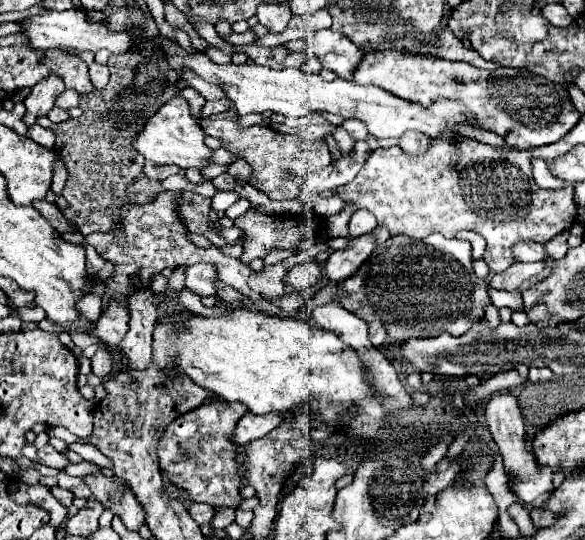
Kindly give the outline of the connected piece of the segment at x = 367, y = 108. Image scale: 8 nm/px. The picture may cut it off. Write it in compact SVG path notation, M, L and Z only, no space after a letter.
M158 35L154 39L154 45L158 45L158 49L162 49L166 53L166 61L170 61L170 67L180 77L184 75L184 69L190 69L200 79L220 81L224 95L230 101L234 101L234 107L240 115L272 111L272 113L282 113L284 117L302 117L302 115L308 115L314 111L328 111L328 113L340 115L344 119L348 119L348 117L360 119L368 127L368 133L374 135L376 139L388 139L388 137L398 139L406 131L418 131L430 139L446 139L454 145L450 169L456 169L456 165L460 163L458 143L464 137L460 133L460 127L472 127L472 129L478 127L474 117L470 117L470 113L466 113L464 105L460 105L456 101L436 99L430 107L422 109L420 105L394 97L374 85L356 85L350 81L342 81L340 77L336 77L334 81L328 83L320 75L310 75L310 73L304 73L302 69L292 69L292 67L270 69L270 67L262 67L262 65L254 65L254 63L252 65L248 65L248 63L218 65L218 63L210 61L210 57L206 53L188 53L178 45L178 41L172 41L164 35Z

